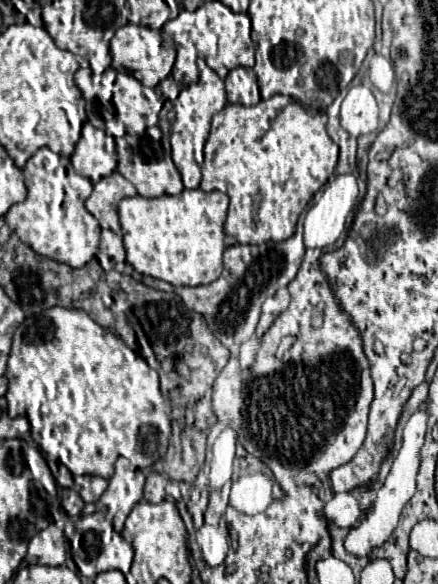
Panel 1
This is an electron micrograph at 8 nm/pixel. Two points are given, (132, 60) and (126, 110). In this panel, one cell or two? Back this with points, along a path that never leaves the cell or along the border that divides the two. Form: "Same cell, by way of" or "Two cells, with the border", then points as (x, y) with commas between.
Two cells, with the border (119, 72), (131, 74), (131, 76), (137, 78), (147, 88), (156, 88)

